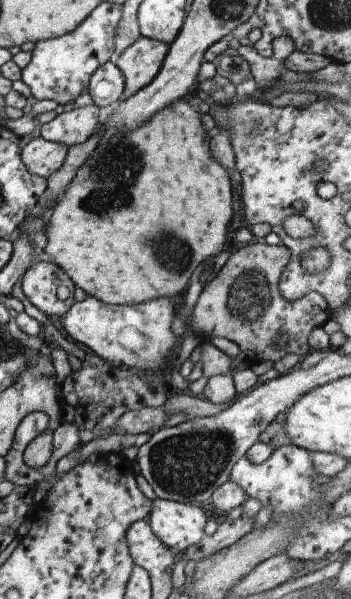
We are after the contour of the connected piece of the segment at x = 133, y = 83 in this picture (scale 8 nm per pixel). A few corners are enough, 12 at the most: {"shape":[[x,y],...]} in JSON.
{"shape":[[141,36],[120,53],[121,101],[155,79],[166,43]]}

